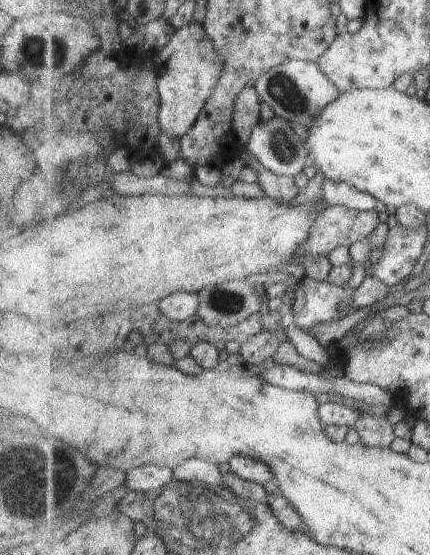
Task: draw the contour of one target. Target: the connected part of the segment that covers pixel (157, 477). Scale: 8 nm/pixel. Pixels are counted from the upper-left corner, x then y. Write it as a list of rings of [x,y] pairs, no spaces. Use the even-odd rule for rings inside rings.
[[[139,465],[126,473],[125,484],[131,490],[151,492],[163,488],[175,477],[174,468],[161,468],[157,465]]]

